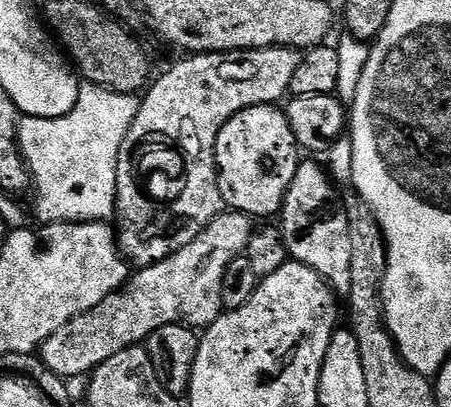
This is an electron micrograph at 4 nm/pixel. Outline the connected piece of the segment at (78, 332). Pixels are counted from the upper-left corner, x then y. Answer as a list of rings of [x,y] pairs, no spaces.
[[[222,210],[207,225],[207,229],[203,229],[203,233],[199,233],[199,237],[191,241],[191,245],[183,245],[183,249],[171,253],[171,257],[140,268],[122,290],[108,295],[102,303],[95,305],[95,309],[67,321],[63,329],[55,329],[55,333],[51,333],[51,337],[47,337],[47,341],[39,349],[47,369],[51,369],[51,373],[55,373],[60,379],[72,381],[80,375],[88,376],[99,365],[103,365],[107,357],[115,357],[115,353],[123,353],[123,349],[144,344],[149,335],[163,325],[181,323],[184,327],[194,329],[204,329],[212,325],[223,313],[220,287],[223,285],[224,270],[234,258],[244,256],[245,246],[254,230],[255,223],[250,216],[241,211]]]

